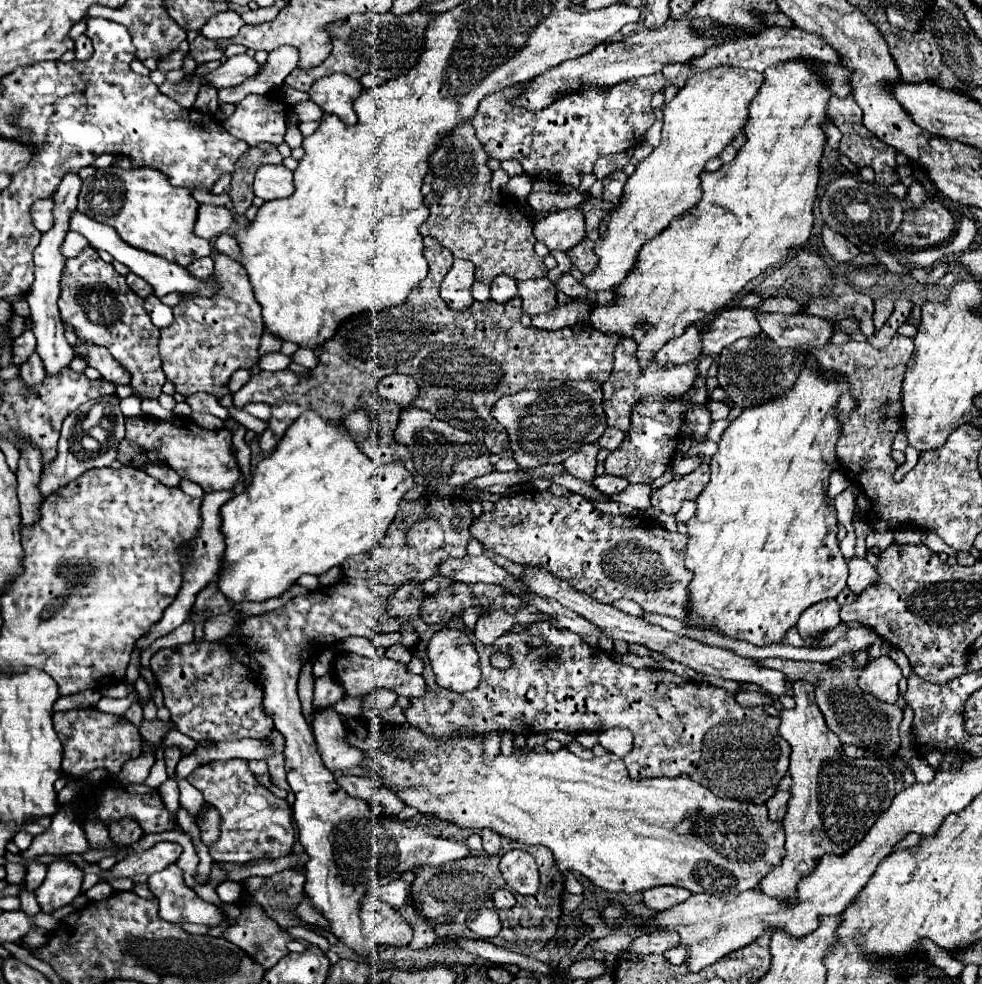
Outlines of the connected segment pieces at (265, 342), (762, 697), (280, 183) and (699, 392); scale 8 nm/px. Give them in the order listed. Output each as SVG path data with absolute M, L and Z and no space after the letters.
M266 328L266 330L264 330L264 336L262 336L260 356L262 356L262 354L266 354L266 352L274 352L274 350L280 350L280 344L282 344L282 340L280 340L276 334L272 334L272 332Z
M741 691L735 694L735 700L741 706L753 707L773 704L772 697L761 692Z
M262 166L254 178L254 194L264 200L288 198L294 192L292 184L292 170L278 166Z
M698 376L696 382L694 382L694 386L696 386L696 394L694 394L694 398L692 398L692 404L704 404L704 402L708 400L708 390L706 390L704 378Z

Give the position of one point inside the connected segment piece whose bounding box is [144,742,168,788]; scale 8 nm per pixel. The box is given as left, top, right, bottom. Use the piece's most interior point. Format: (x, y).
(158, 774)

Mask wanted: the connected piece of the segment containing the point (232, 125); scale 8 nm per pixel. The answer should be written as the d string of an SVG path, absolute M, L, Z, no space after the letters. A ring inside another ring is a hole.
M250 94L236 104L236 112L224 120L224 128L248 146L260 142L272 142L278 146L284 142L286 110L288 106L284 102Z

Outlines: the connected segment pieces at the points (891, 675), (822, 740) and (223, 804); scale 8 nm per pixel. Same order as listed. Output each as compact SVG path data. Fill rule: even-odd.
M880 656L870 660L858 678L858 684L864 692L878 694L880 700L896 702L898 696L898 682L902 680L900 666L890 656Z
M804 680L794 682L794 702L796 706L792 710L780 712L780 736L790 744L790 768L788 774L792 776L792 788L790 788L790 802L788 802L788 814L782 820L784 832L786 832L786 858L780 862L780 866L772 868L764 880L760 880L758 890L776 896L778 900L796 900L796 886L798 882L808 876L814 870L814 864L820 862L824 854L844 856L854 844L858 844L866 832L872 828L872 824L878 820L878 816L888 810L890 802L896 796L894 790L894 774L890 768L872 756L848 760L842 752L842 744L834 732L828 730L824 716L820 714L816 702L814 702L814 686Z
M248 760L204 764L188 776L188 782L198 788L204 794L204 800L216 806L222 816L220 838L216 846L210 848L214 862L246 864L264 854L270 858L280 858L292 850L296 830L290 824L290 806L286 800L276 798L270 790L258 784L256 776L248 768Z

